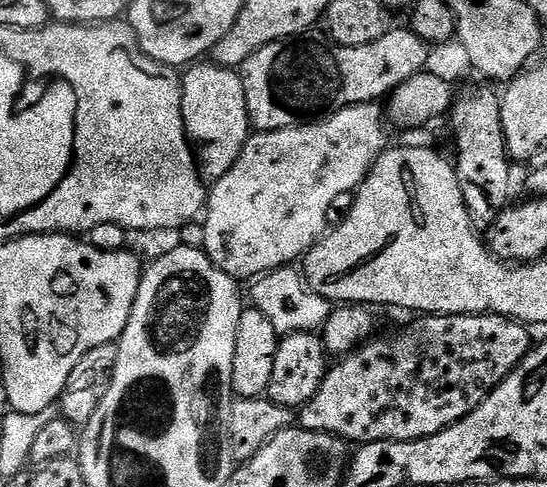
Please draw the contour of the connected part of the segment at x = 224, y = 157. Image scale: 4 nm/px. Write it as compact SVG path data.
M215 63L204 64L193 64L183 74L180 83L182 119L184 134L188 136L201 174L205 178L215 179L229 173L238 155L242 155L250 136L250 122L243 76L236 69L225 69Z

